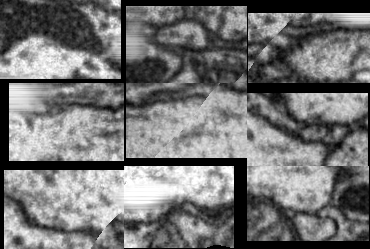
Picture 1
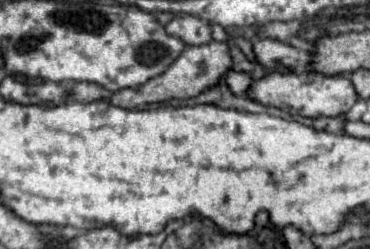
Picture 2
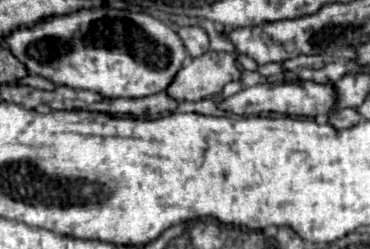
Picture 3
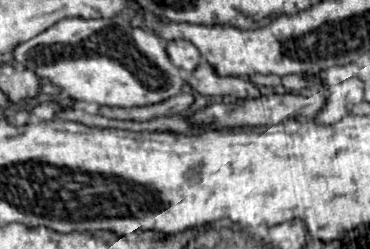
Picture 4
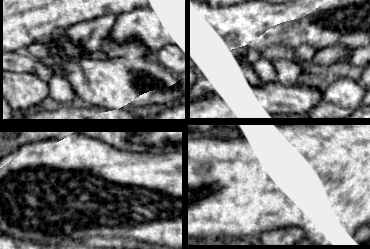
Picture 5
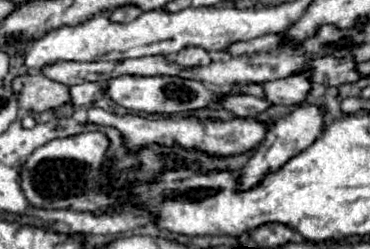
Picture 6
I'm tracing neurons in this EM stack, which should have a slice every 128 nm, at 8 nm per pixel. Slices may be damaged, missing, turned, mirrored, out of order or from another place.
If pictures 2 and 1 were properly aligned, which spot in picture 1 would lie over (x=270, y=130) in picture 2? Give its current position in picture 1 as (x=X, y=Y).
(x=274, y=131)

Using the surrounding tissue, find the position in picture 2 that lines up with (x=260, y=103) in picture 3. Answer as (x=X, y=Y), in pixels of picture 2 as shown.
(x=262, y=101)

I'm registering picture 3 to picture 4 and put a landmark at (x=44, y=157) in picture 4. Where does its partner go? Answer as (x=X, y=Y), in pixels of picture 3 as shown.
(x=49, y=151)

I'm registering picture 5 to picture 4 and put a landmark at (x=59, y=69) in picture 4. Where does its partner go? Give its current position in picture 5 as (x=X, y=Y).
(x=56, y=66)

